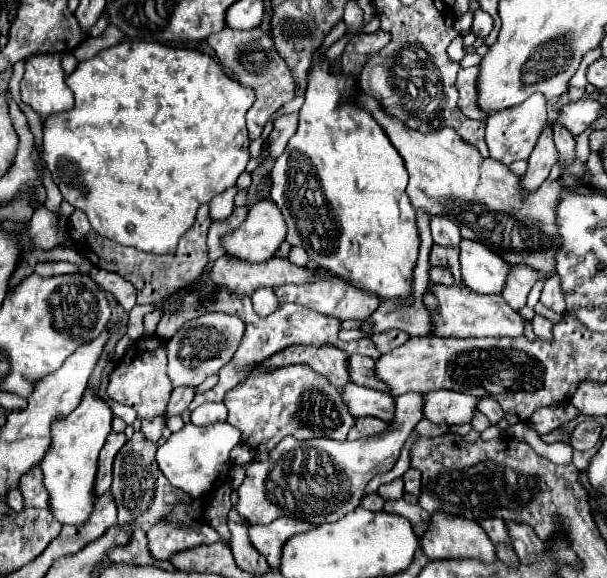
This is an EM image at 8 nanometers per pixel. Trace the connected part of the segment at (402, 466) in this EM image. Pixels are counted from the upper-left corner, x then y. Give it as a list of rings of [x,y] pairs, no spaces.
[[[414,431],[414,433],[410,435],[410,439],[406,441],[406,445],[404,445],[404,449],[402,449],[402,455],[400,455],[400,459],[398,459],[398,463],[396,463],[396,467],[394,467],[392,471],[388,471],[388,473],[376,475],[376,477],[368,483],[368,487],[366,487],[366,495],[368,495],[368,493],[378,491],[378,487],[380,487],[380,485],[390,483],[390,481],[394,481],[394,479],[402,477],[402,475],[410,469],[410,447],[412,447],[412,443],[416,441],[416,437],[418,437],[418,433]]]

